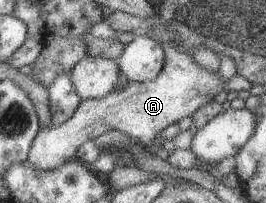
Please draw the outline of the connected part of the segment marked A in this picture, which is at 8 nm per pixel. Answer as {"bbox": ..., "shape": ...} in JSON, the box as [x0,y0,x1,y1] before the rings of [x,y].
{"bbox":[27,39,225,171],"shape":[[[154,39],[162,45],[164,63],[152,81],[124,83],[122,89],[114,89],[96,99],[83,99],[76,111],[64,123],[56,127],[40,128],[28,150],[27,162],[36,171],[52,171],[74,158],[79,145],[93,140],[107,131],[119,131],[129,138],[140,141],[152,149],[152,141],[160,130],[183,117],[192,115],[212,97],[221,98],[225,80],[212,71],[202,69],[194,59],[184,52],[177,52],[171,45]]]}

